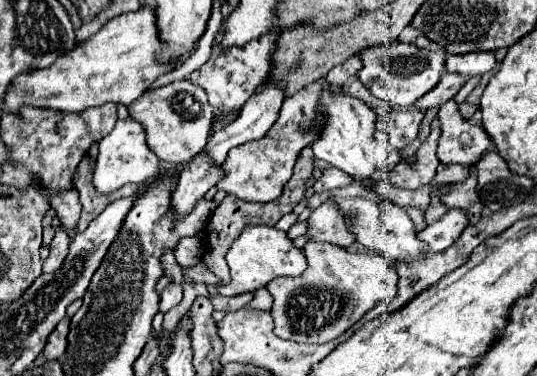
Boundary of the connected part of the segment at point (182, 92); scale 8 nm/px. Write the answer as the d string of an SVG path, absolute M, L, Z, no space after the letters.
M174 81L160 89L148 91L128 106L129 115L138 121L146 131L146 141L152 153L164 163L188 163L198 155L210 135L210 113L212 107L202 87L196 87L192 81Z

